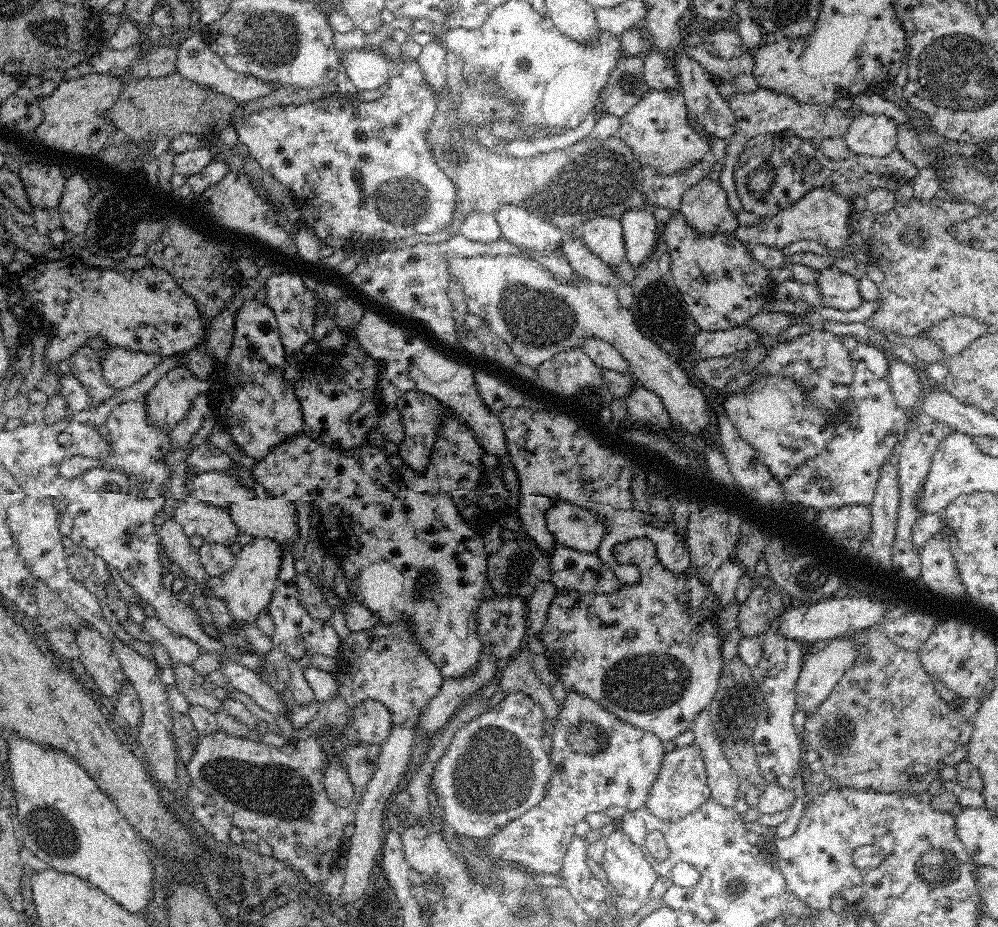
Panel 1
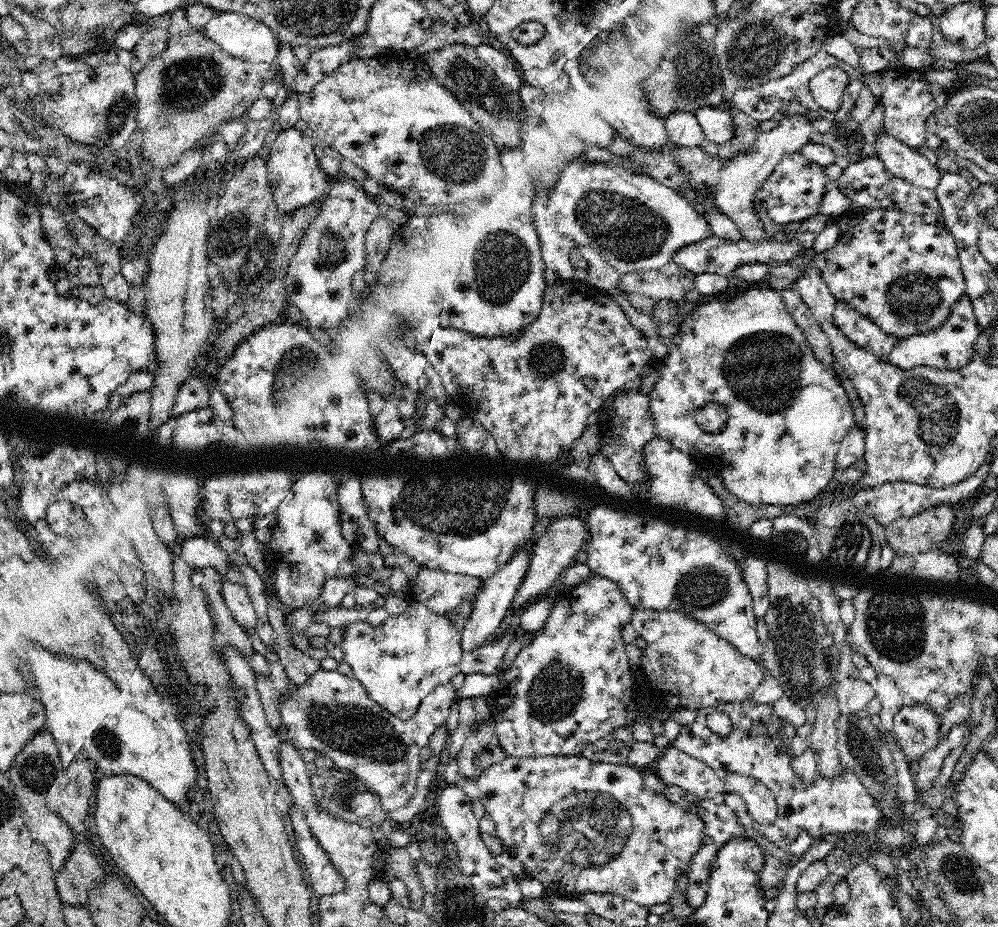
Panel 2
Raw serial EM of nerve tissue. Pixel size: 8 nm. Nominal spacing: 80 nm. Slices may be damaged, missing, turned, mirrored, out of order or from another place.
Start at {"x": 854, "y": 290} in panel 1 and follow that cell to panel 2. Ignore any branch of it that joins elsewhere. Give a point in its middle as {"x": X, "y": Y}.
{"x": 905, "y": 162}

